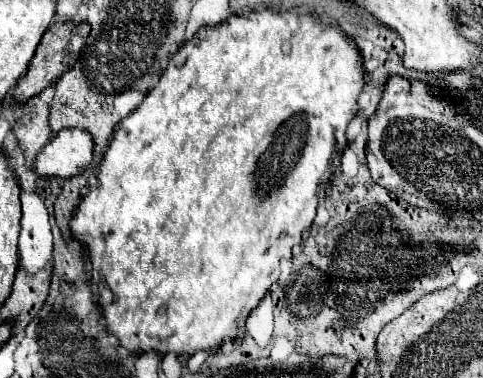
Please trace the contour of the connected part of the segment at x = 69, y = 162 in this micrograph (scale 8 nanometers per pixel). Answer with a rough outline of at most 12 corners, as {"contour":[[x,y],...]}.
{"contour":[[65,128],[41,150],[41,176],[71,178],[93,160],[87,130]]}

